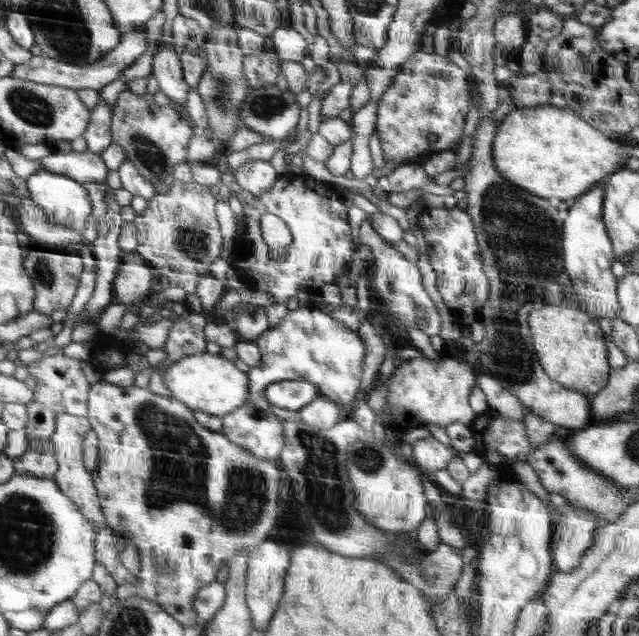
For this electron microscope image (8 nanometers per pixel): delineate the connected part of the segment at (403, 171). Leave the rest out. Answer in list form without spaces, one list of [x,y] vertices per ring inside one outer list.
[[[405,163],[398,165],[392,172],[377,178],[382,190],[390,194],[392,192],[406,192],[408,190],[420,189],[424,193],[446,196],[454,194],[451,186],[438,185],[434,183],[434,177],[429,177],[420,163]]]

